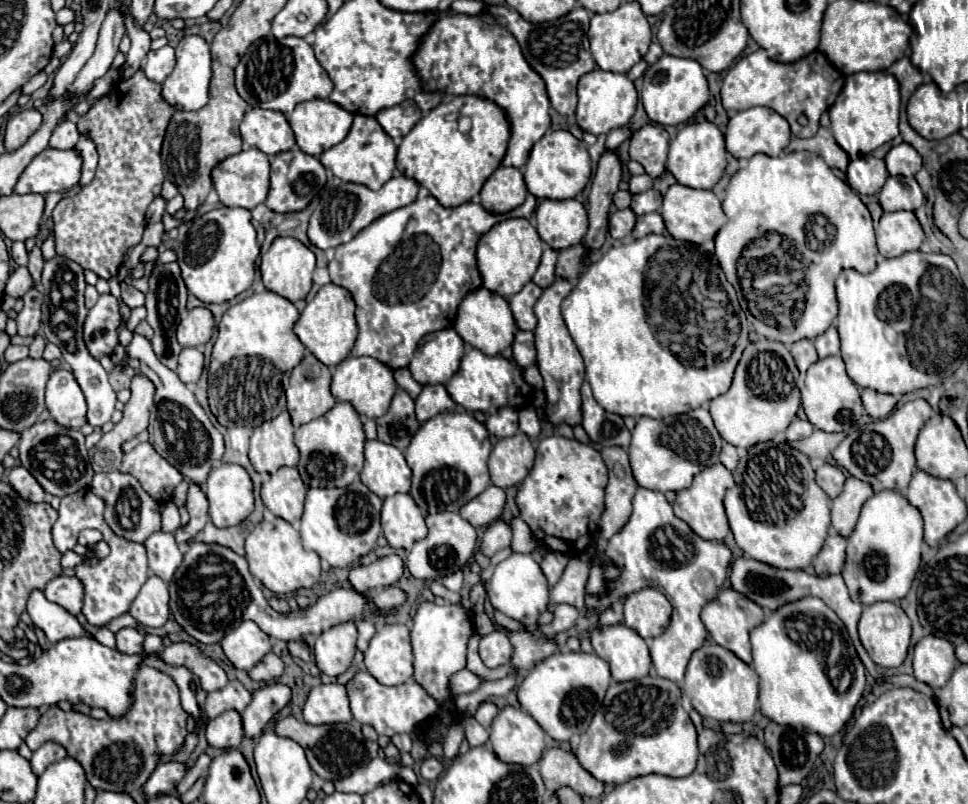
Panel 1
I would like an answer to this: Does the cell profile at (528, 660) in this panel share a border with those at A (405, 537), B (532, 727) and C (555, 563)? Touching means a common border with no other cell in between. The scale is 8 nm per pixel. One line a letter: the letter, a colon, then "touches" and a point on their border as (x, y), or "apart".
A: apart
B: apart
C: apart

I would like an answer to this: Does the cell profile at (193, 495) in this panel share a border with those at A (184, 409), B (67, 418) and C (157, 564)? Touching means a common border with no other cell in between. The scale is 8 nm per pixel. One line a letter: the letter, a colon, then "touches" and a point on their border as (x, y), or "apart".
A: touches (196, 483)
B: apart
C: touches (177, 541)

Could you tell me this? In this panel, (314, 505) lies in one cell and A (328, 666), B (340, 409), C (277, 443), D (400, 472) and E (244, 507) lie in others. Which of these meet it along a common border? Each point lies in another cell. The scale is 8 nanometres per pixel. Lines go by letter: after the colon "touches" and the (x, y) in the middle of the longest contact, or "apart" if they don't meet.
A: apart
B: touches (332, 487)
C: apart
D: touches (370, 489)
E: apart

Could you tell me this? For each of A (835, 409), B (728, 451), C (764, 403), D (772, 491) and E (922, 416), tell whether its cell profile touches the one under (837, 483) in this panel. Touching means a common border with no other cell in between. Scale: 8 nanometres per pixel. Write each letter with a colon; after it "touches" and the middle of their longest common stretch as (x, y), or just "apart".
A: apart
B: apart
C: apart
D: touches (820, 487)
E: touches (840, 467)

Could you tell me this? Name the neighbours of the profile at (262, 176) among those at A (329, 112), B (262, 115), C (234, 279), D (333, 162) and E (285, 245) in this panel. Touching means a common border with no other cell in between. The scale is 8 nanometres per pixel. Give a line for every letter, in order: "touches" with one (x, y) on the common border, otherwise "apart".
A: apart
B: touches (258, 149)
C: touches (236, 206)
D: apart
E: apart

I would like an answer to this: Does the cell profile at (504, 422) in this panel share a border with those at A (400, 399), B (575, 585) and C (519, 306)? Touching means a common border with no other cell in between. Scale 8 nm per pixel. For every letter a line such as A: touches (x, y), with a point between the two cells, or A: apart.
A: apart
B: apart
C: apart

